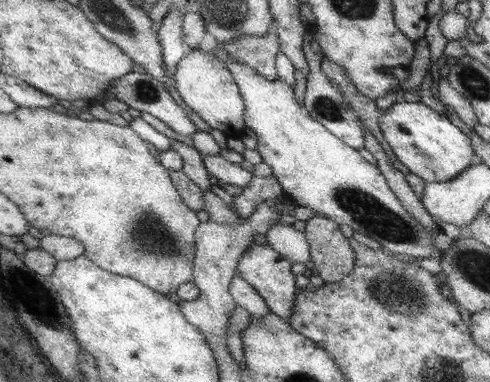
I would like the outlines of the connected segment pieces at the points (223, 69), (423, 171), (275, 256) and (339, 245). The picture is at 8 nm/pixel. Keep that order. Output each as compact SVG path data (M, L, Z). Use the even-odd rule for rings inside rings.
M193 49L184 58L178 62L175 74L175 86L180 94L182 101L200 118L204 119L211 128L216 128L223 132L227 138L241 139L247 130L247 122L244 120L246 114L246 102L243 100L243 95L240 94L239 86L236 85L232 71L230 71L221 60L217 60L210 51L202 51Z
M386 102L380 128L398 160L424 182L454 179L470 168L474 152L470 137L454 126L442 113L434 112L421 102Z
M252 244L240 257L238 273L254 286L254 290L257 290L260 296L264 298L272 313L280 315L280 318L284 321L290 319L290 313L294 309L294 303L296 303L296 293L298 293L290 261L284 259L268 244Z
M326 217L306 220L304 236L310 245L311 260L324 283L338 282L356 266L356 254L338 223Z

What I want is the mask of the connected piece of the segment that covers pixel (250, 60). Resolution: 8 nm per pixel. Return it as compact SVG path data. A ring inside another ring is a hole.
M273 29L264 36L243 35L240 38L234 38L222 44L221 47L238 63L256 70L262 78L268 80L278 78L275 63L281 51L278 35Z

